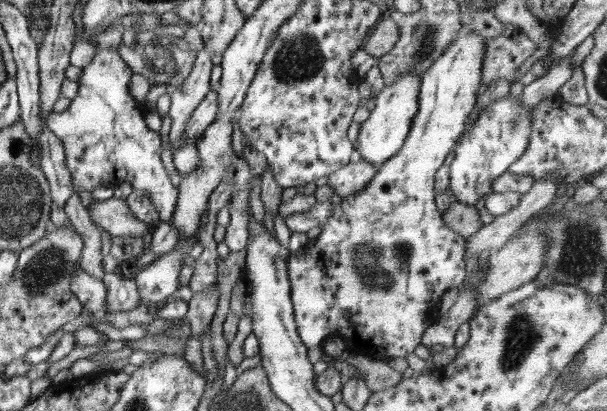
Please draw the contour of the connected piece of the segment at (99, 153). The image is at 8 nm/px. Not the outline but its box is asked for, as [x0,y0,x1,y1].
[45,48,178,221]

